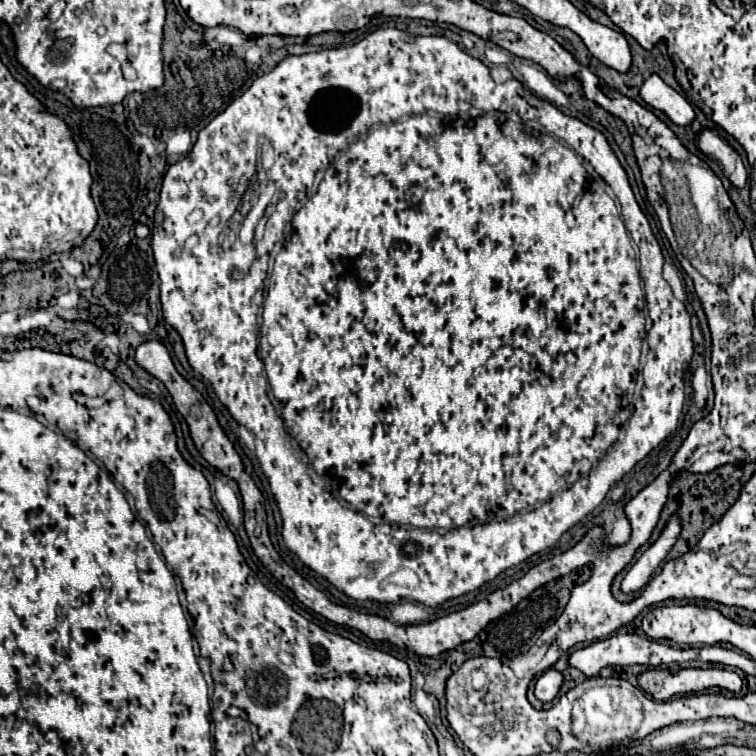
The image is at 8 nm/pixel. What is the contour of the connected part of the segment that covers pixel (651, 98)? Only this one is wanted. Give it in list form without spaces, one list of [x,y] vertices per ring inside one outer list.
[[[650,76],[640,88],[640,98],[654,110],[664,112],[674,124],[688,126],[694,120],[694,110],[690,102],[672,90],[660,76]]]

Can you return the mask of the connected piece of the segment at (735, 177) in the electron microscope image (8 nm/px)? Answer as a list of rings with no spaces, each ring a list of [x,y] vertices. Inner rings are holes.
[[[742,160],[736,164],[736,170],[730,174],[730,182],[732,182],[738,190],[742,190],[742,188],[746,186],[746,182],[748,182],[748,172],[746,172]]]

